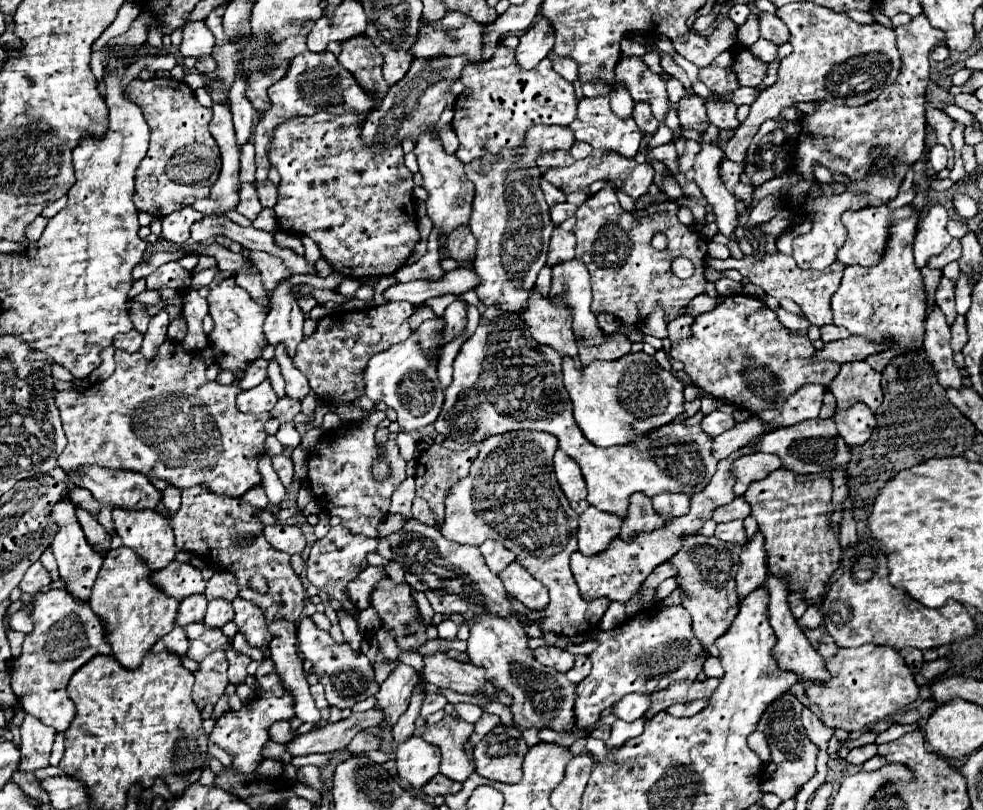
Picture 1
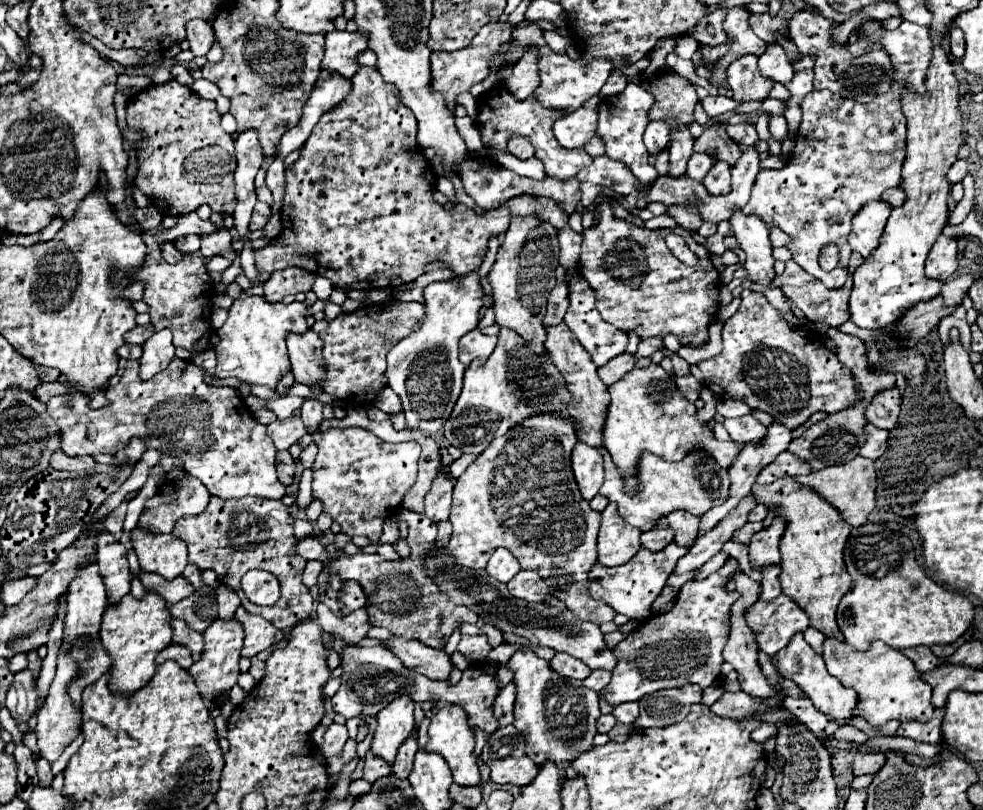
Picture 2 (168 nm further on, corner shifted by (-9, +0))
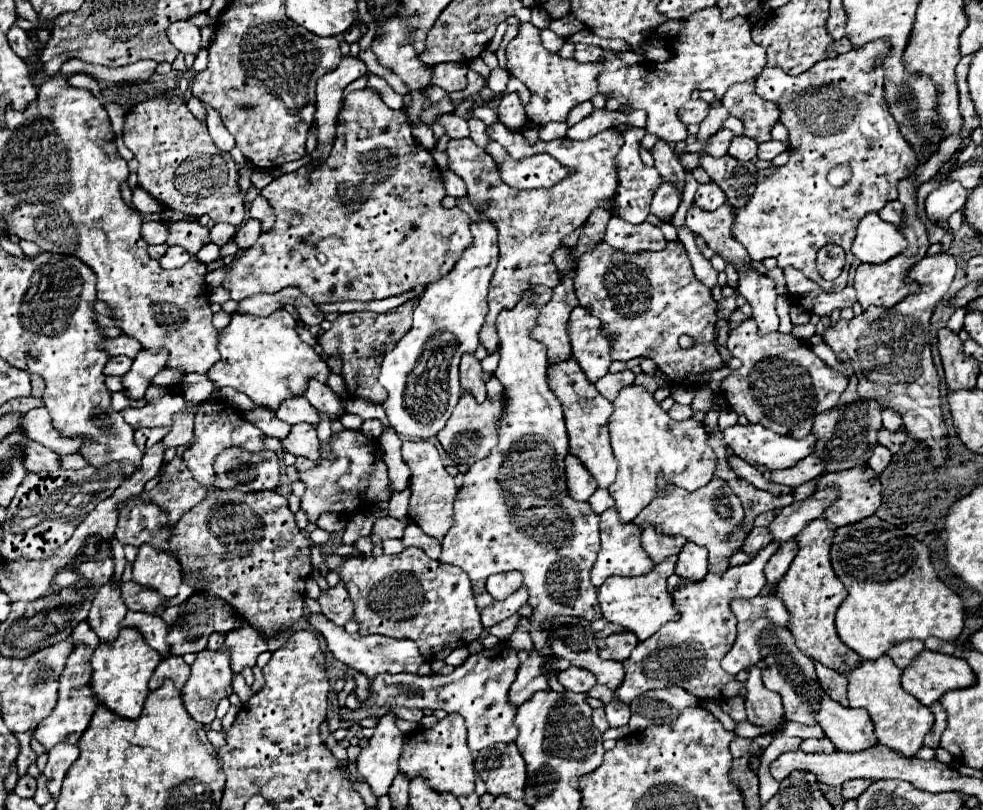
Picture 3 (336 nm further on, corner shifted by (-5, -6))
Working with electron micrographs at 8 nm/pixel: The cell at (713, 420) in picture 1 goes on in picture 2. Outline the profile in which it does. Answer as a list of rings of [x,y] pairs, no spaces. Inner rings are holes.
[[[742,416],[742,418],[730,418],[730,420],[724,420],[724,428],[728,430],[730,438],[734,442],[740,442],[740,444],[760,444],[760,440],[766,436],[768,428],[762,426],[754,416]]]

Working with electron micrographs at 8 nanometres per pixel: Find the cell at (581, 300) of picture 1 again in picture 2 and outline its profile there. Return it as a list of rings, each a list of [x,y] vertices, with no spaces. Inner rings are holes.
[[[574,276],[570,280],[570,284],[568,284],[568,288],[570,288],[570,306],[568,306],[564,322],[572,330],[572,334],[580,340],[580,344],[586,348],[592,362],[596,366],[604,366],[608,360],[612,360],[614,356],[618,356],[618,354],[622,354],[626,350],[628,336],[622,330],[616,330],[616,326],[602,320],[602,316],[596,310],[594,290],[580,276]]]

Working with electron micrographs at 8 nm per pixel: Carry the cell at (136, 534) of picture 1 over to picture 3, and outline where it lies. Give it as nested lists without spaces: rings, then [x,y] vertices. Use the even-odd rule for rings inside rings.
[[[142,544],[134,560],[134,582],[156,588],[164,598],[172,598],[182,584],[182,566],[164,550]]]

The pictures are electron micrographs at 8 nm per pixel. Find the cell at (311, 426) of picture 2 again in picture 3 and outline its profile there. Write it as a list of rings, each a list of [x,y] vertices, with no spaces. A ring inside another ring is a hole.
[[[300,422],[300,424],[292,426],[288,438],[282,440],[282,446],[286,452],[290,452],[294,456],[306,456],[312,462],[318,462],[320,440],[316,436],[316,428],[308,422]]]

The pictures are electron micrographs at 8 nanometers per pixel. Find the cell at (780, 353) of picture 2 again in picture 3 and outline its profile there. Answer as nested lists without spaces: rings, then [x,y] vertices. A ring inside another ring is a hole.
[[[752,318],[730,330],[726,348],[742,362],[742,366],[732,370],[720,384],[728,408],[744,414],[752,424],[794,436],[794,440],[810,434],[814,418],[834,408],[848,384],[848,378],[822,362],[804,340],[782,332],[760,336]]]

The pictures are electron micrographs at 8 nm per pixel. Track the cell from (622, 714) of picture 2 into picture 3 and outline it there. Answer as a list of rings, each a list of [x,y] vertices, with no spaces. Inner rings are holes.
[[[612,700],[610,704],[604,706],[604,710],[606,710],[610,726],[624,726],[630,720],[630,708],[624,702],[618,704],[618,700]]]

